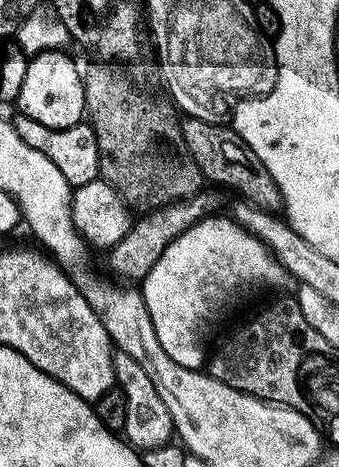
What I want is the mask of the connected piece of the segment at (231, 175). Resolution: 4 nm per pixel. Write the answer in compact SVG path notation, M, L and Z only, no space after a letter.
M183 118L182 146L196 161L198 174L203 180L215 183L218 187L227 187L238 195L243 195L249 206L262 212L278 213L283 210L282 197L276 182L269 176L268 169L261 164L250 150L249 146L234 131L229 131L226 125L200 121L199 119Z

